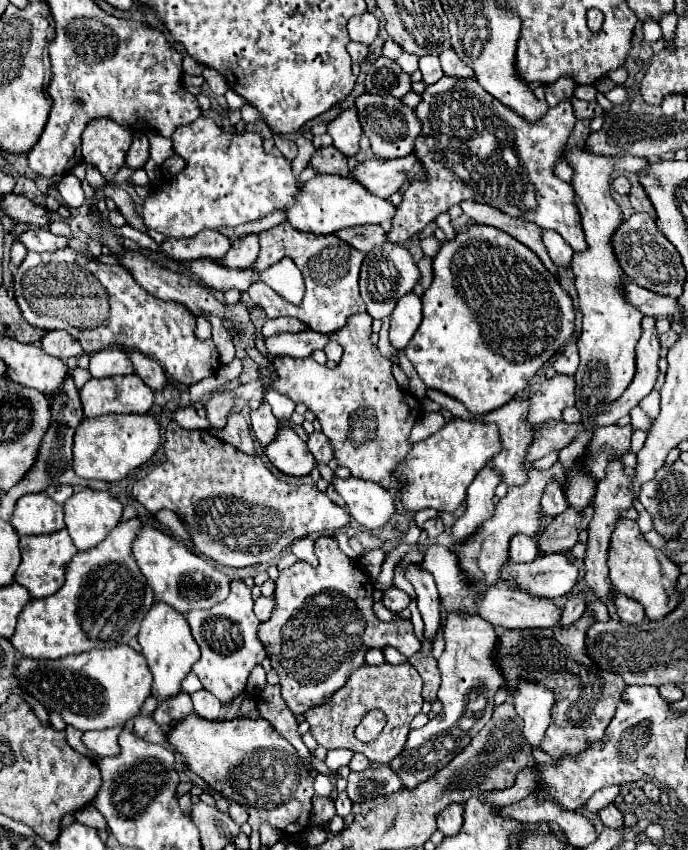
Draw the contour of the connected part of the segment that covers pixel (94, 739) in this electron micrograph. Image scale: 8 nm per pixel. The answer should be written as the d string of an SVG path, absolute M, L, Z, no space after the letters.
M116 726L116 728L108 728L108 730L98 730L98 732L84 732L82 742L86 748L90 748L96 756L116 756L118 750L118 734L124 730L126 726Z

